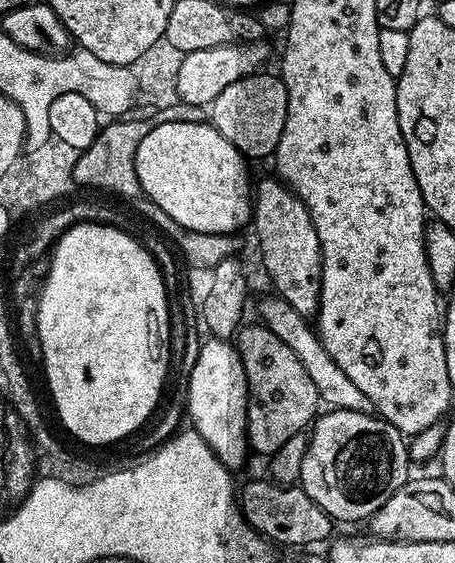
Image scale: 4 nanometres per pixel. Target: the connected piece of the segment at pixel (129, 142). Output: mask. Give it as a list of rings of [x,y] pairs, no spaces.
[[[142,116],[130,117],[107,121],[110,123],[107,126],[105,123],[99,129],[96,140],[92,140],[90,147],[81,151],[74,168],[74,181],[79,187],[91,186],[94,190],[107,190],[110,194],[119,194],[120,197],[131,198],[131,200],[139,197],[134,157],[136,148],[140,148],[140,140],[144,140],[142,134],[148,136],[146,130],[152,132],[152,129],[150,129],[150,122],[146,122]]]

